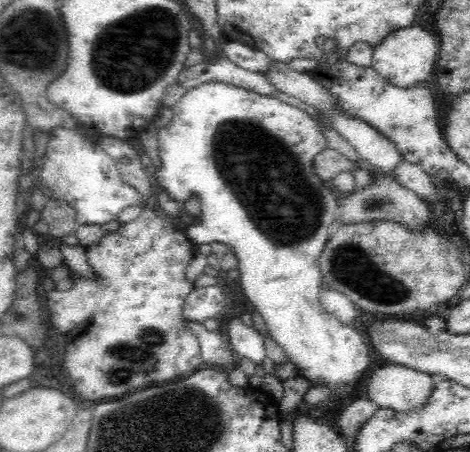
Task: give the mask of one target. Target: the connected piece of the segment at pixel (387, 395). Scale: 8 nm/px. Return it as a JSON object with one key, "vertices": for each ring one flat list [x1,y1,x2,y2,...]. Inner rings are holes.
{"vertices":[[394,363,371,372,368,380,368,398,379,408,393,412,422,410,432,392,431,375]]}

